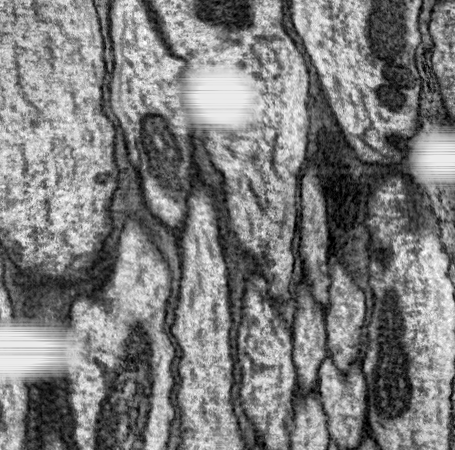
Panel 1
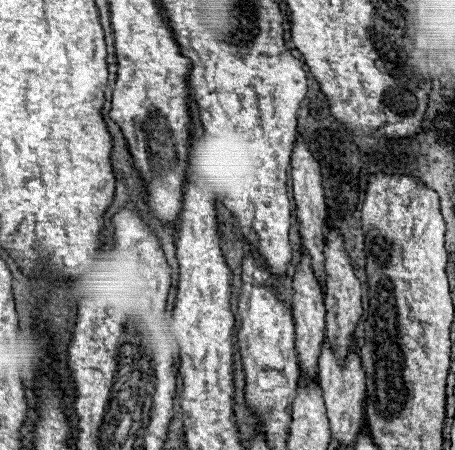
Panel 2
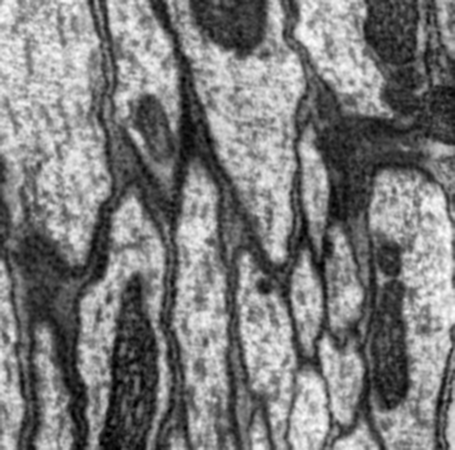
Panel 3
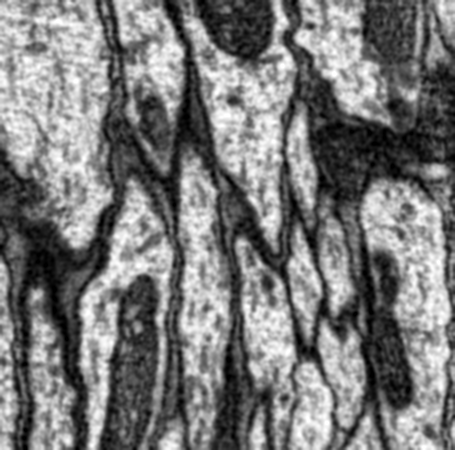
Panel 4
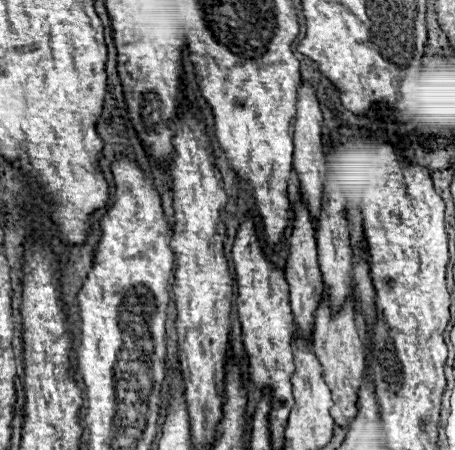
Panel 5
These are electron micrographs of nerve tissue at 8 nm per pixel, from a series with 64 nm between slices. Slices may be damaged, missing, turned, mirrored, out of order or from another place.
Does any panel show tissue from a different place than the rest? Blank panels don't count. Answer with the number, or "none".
none

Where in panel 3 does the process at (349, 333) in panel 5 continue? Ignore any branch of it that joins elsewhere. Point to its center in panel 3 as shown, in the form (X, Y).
(341, 366)

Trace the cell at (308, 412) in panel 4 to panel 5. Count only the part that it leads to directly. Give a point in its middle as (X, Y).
(309, 429)

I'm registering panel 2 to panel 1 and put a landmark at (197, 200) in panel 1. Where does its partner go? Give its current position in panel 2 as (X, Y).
(194, 204)

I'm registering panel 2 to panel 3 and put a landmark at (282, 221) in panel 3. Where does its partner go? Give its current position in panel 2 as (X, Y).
(279, 216)

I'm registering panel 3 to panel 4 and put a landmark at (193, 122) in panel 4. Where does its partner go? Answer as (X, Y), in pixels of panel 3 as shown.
(192, 117)

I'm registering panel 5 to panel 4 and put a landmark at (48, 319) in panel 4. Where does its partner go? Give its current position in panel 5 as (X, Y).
(49, 316)

